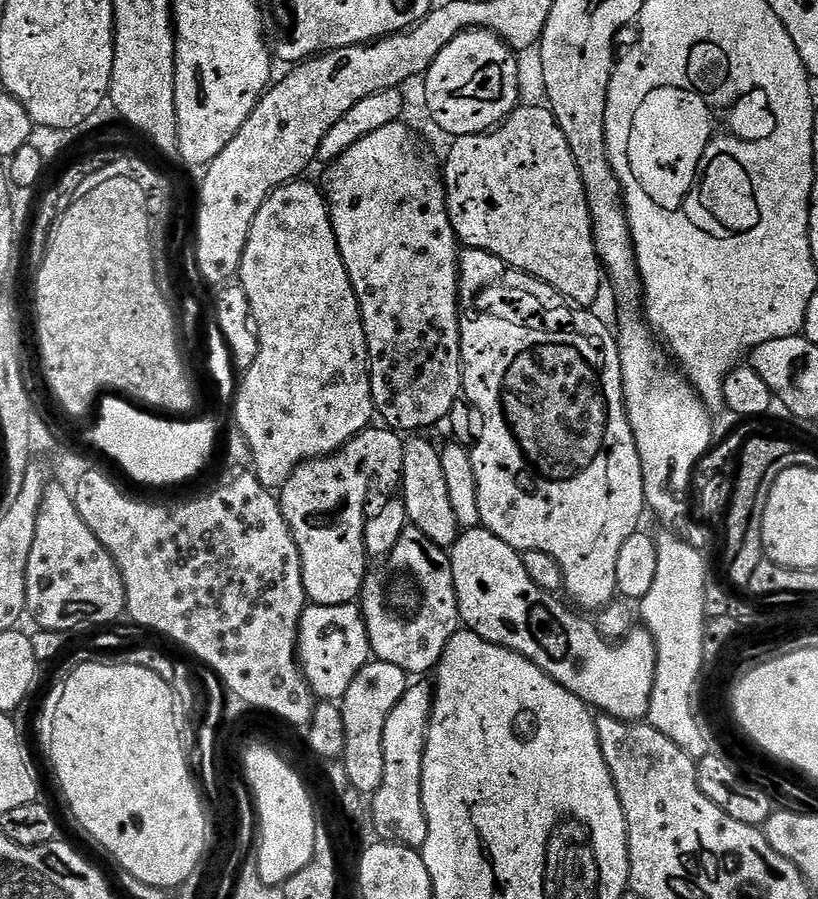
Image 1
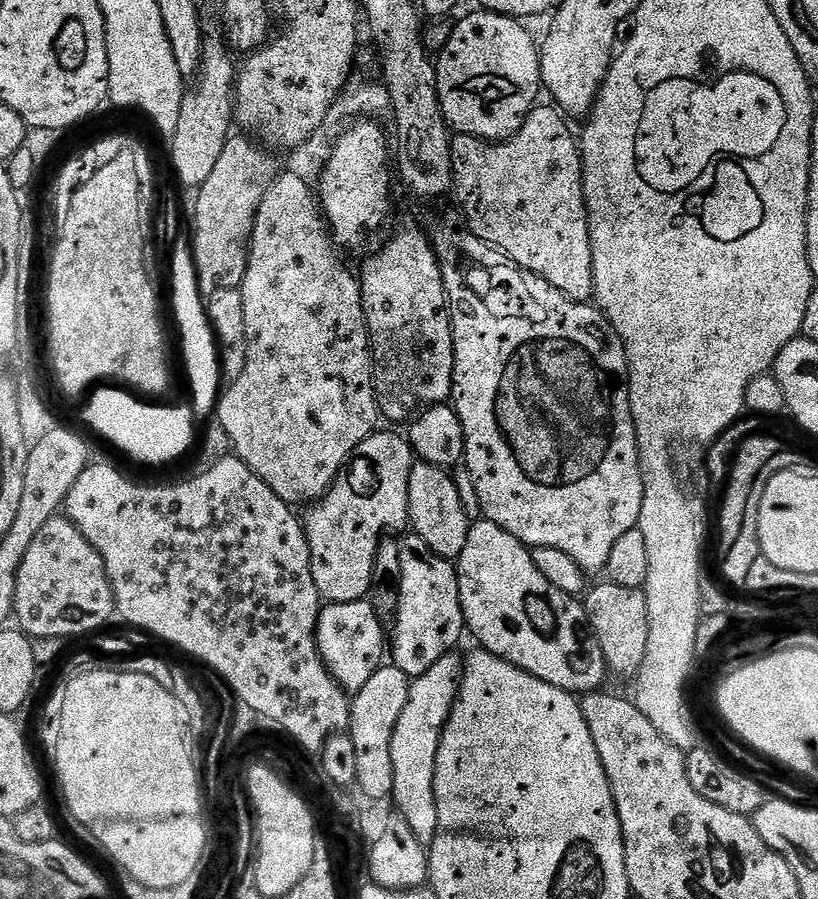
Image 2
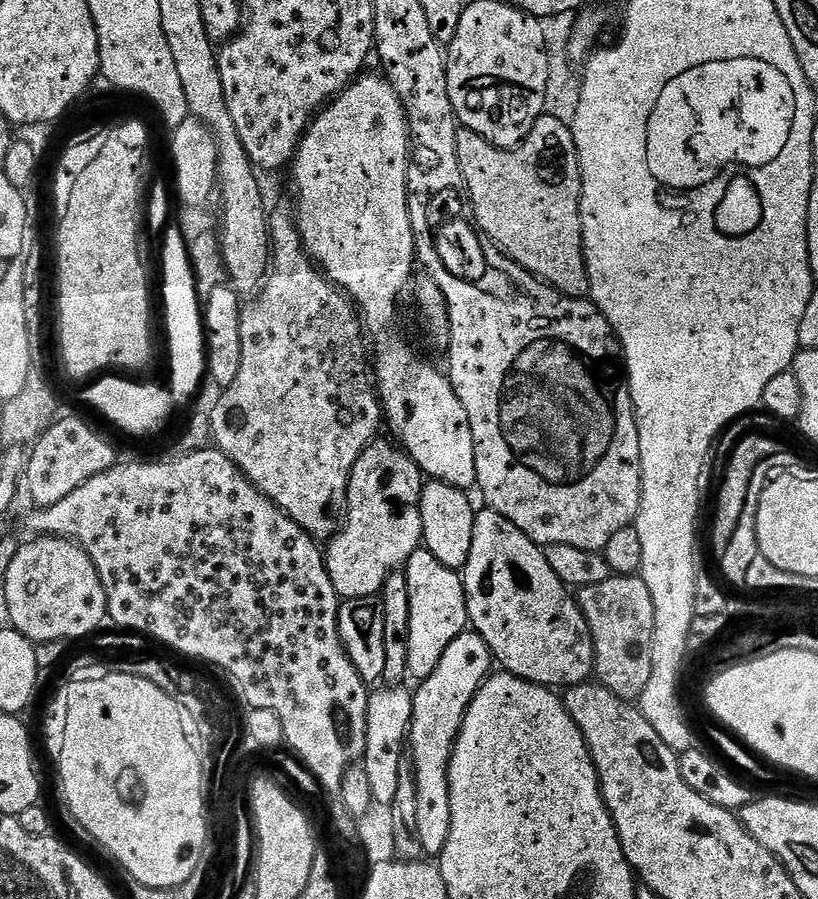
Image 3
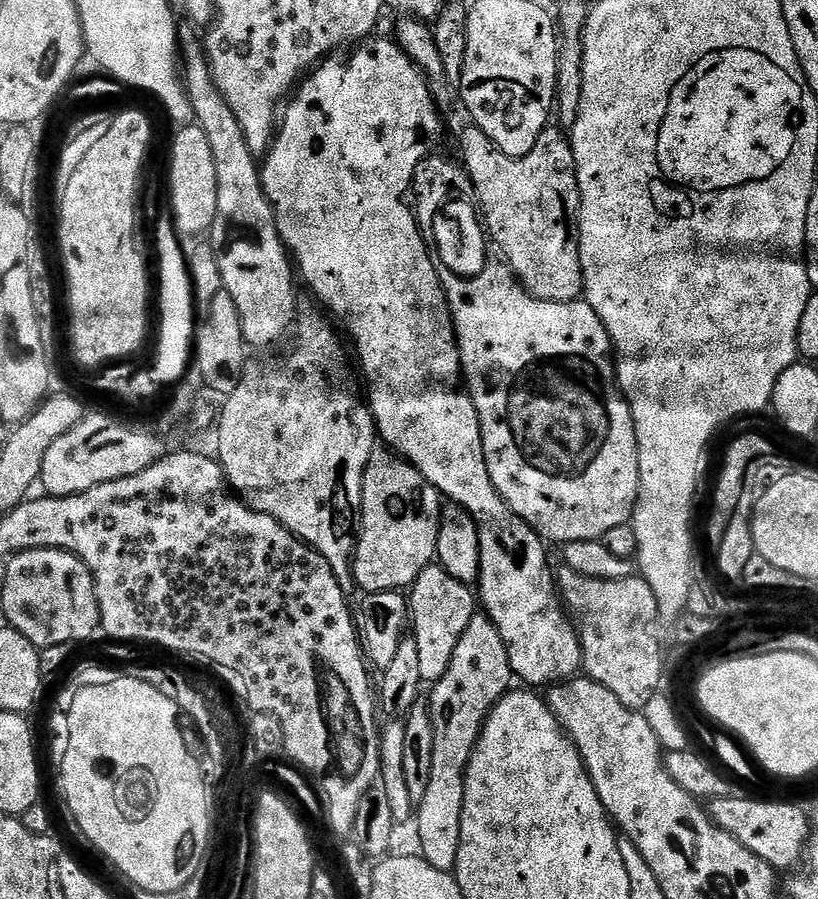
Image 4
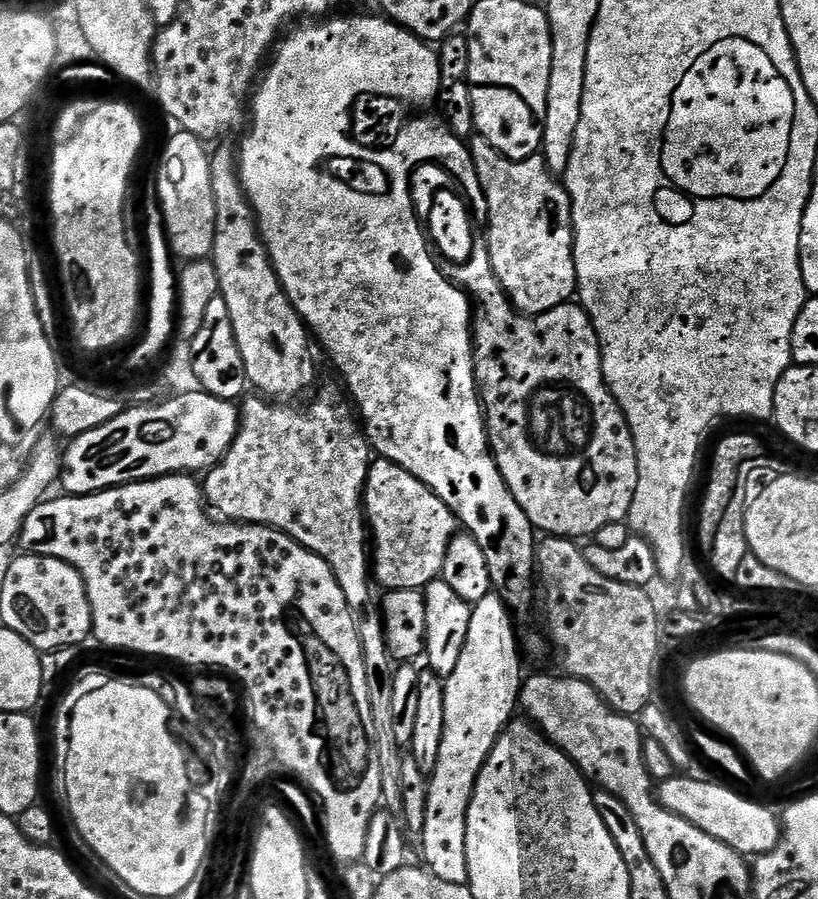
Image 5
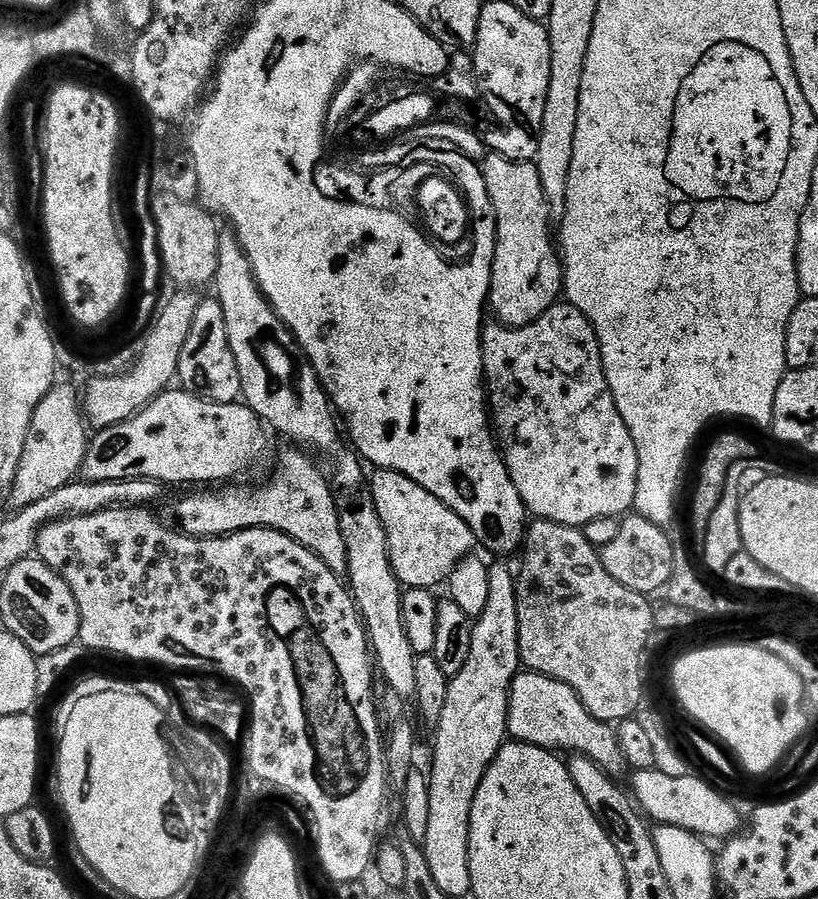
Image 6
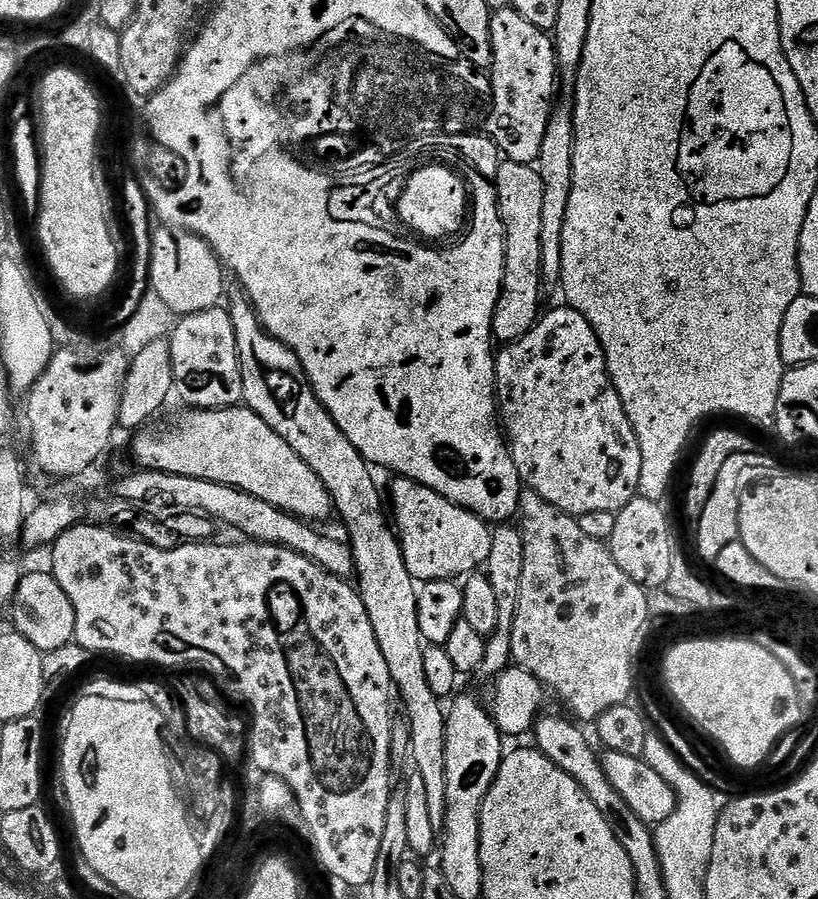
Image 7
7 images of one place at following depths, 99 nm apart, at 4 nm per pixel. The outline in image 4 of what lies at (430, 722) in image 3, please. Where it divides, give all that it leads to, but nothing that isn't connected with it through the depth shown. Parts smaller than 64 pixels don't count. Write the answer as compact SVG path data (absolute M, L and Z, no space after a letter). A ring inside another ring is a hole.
M473 619L454 646L454 658L440 680L431 685L432 697L426 700L434 726L434 762L430 766L430 786L426 798L414 812L414 829L420 839L419 855L430 866L443 872L456 867L458 846L462 834L462 802L464 801L464 772L480 737L488 715L514 684L512 667L502 638L495 630L484 632L485 621Z

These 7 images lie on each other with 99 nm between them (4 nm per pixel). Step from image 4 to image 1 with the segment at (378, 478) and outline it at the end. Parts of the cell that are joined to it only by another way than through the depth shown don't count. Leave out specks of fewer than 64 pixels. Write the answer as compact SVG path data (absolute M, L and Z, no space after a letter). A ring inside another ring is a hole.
M369 426L364 431L358 433L349 444L339 448L338 451L333 452L330 456L320 456L317 460L308 460L305 464L299 464L286 483L284 483L278 490L278 499L280 502L280 509L286 518L286 522L290 526L290 530L294 534L294 542L298 546L298 554L302 558L302 582L304 583L304 592L308 595L309 601L314 604L321 604L322 606L342 606L343 604L351 604L360 595L360 587L364 584L364 578L370 570L370 561L368 552L364 548L364 521L366 519L366 511L364 507L368 504L368 487L372 484L372 479L375 476L381 476L384 480L395 481L400 474L400 467L402 466L402 450L404 449L404 440L401 433L387 427Z

